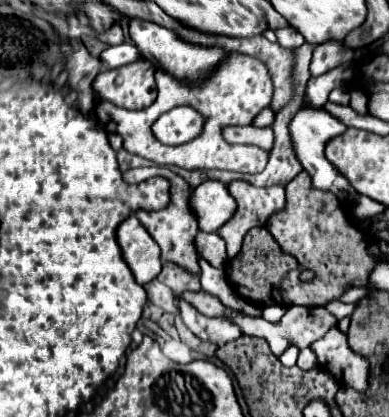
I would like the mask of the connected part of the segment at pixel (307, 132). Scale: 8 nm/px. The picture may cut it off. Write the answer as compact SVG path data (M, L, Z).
M299 109L297 115L291 121L291 137L295 141L295 149L297 149L297 159L301 161L303 169L311 175L313 179L313 187L321 189L321 191L329 191L333 193L341 203L353 203L357 193L353 189L353 185L349 183L349 179L325 157L323 149L325 149L325 141L341 135L343 131L347 131L347 125L341 123L337 117L333 117L329 111L325 109Z

